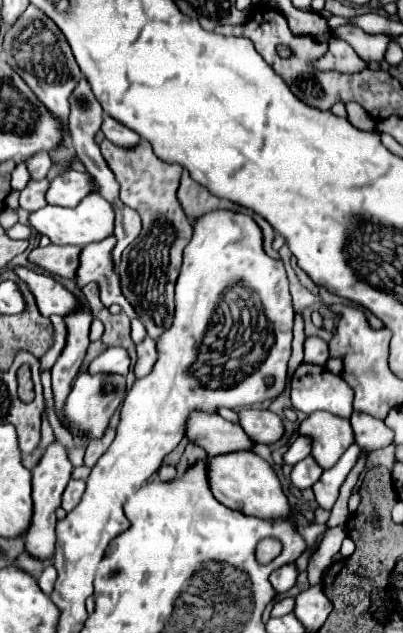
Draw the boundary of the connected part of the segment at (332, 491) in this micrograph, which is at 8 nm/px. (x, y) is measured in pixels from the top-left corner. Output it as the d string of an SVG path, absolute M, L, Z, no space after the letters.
M353 443L350 449L340 457L340 461L334 467L330 467L328 471L324 471L322 477L320 477L320 481L312 487L312 491L316 495L316 501L318 501L318 505L322 509L330 511L334 507L334 503L338 499L338 491L340 491L346 475L358 463L360 455L362 455L362 449L356 443Z

